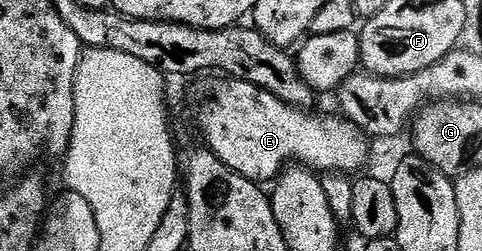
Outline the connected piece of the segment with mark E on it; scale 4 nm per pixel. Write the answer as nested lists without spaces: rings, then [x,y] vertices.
[[[201,77],[197,81],[189,91],[189,103],[197,107],[204,146],[252,183],[272,184],[292,163],[318,173],[354,173],[366,166],[370,140],[340,114],[316,115],[316,110],[292,107],[242,79]]]

